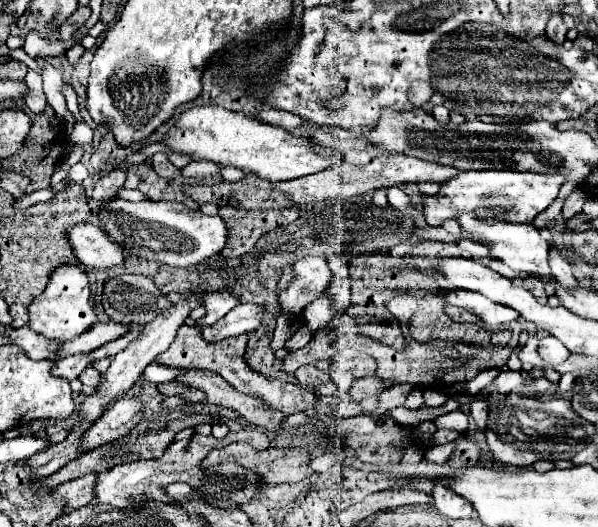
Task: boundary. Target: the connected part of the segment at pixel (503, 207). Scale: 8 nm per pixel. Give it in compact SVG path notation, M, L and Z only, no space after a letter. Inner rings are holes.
M478 170L460 172L454 180L446 180L440 192L434 196L424 196L422 214L428 226L442 226L444 220L456 218L458 212L478 212L482 218L510 220L512 224L532 222L540 212L544 212L558 196L564 182L562 174L534 174L534 172L510 172L510 170Z

